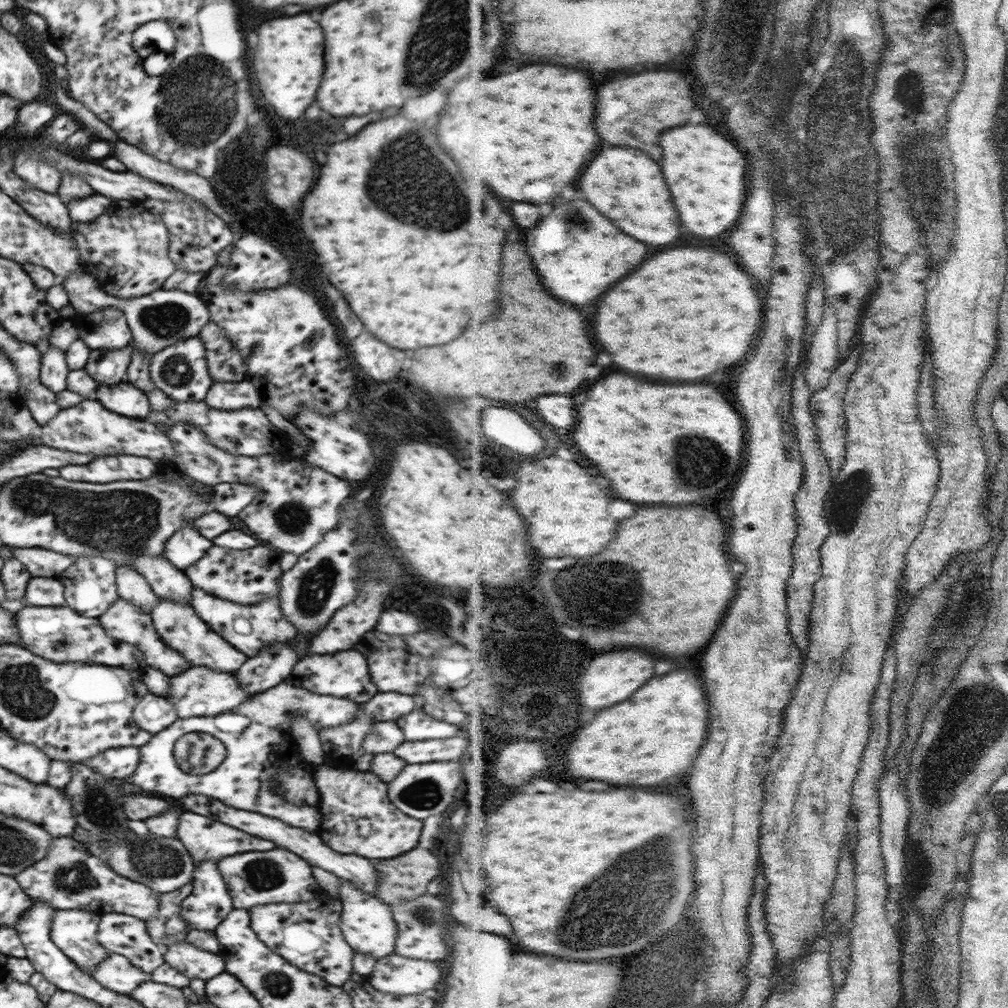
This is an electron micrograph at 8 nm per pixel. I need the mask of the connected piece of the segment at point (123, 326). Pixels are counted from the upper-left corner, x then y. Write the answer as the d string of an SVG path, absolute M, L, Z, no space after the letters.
M101 308L86 316L84 322L75 327L78 329L78 338L91 350L121 349L132 344L127 318L116 308Z

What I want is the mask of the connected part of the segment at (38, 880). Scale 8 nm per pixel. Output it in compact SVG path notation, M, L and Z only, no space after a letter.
M56 837L46 856L13 876L33 900L41 900L62 910L85 910L102 915L112 911L143 921L157 913L157 893L113 871L100 857L91 855L81 842L70 837Z

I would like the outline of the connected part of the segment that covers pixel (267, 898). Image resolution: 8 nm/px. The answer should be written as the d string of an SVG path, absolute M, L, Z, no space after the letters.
M276 847L264 852L244 852L217 862L222 878L226 880L235 908L272 904L308 902L321 892L319 882L313 875L313 866L288 849Z

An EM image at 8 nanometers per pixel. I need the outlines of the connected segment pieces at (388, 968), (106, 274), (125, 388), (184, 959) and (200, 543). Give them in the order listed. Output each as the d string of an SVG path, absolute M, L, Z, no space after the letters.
M395 952L377 959L369 984L380 993L396 997L432 990L442 978L442 964L406 958Z
M112 199L110 207L92 222L73 222L71 237L76 241L79 257L85 264L87 275L97 281L97 287L116 298L138 298L162 288L166 279L175 271L168 256L170 232L158 214L144 208L136 200Z
M126 380L116 386L99 384L95 392L97 401L110 412L128 416L128 418L146 418L151 414L147 395Z
M185 940L168 946L164 960L190 981L193 978L207 981L225 971L223 958L218 953L200 950Z
M184 523L167 541L163 557L178 570L183 571L202 558L212 546L212 541L200 536L194 524Z

